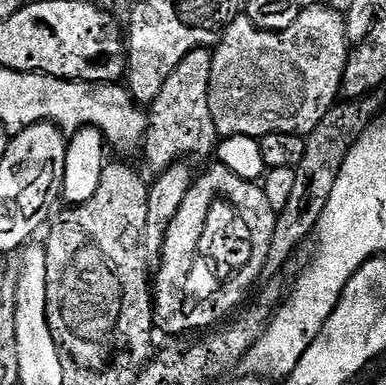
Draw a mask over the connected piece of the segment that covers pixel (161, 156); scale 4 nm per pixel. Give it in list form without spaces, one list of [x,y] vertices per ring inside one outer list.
[[[208,49],[196,50],[183,56],[175,72],[167,76],[159,96],[155,96],[148,107],[143,147],[145,146],[145,162],[153,172],[166,170],[173,163],[188,159],[188,154],[214,153],[219,135],[211,120],[209,108],[212,63],[213,55]]]

